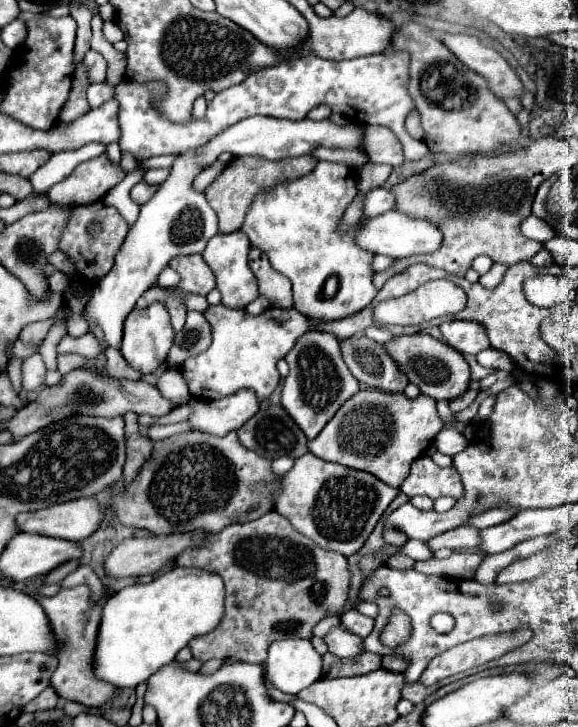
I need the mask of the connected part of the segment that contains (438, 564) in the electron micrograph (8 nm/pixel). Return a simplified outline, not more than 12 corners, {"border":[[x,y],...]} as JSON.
{"border":[[452,552],[438,560],[416,562],[422,574],[472,578],[484,556]]}

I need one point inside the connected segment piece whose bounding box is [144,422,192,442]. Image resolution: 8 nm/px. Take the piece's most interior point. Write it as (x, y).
(154, 433)

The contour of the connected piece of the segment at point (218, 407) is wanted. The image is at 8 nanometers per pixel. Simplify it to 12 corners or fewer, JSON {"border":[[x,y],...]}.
{"border":[[248,388],[210,402],[190,398],[194,430],[226,436],[260,408]]}

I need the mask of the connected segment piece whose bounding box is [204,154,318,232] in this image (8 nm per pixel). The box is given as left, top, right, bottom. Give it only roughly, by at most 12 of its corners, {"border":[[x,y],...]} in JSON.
{"border":[[234,158],[206,190],[220,232],[240,230],[252,198],[318,160]]}

